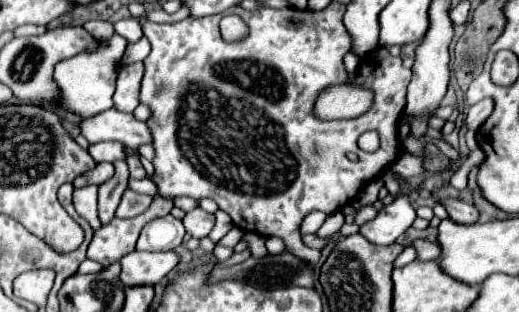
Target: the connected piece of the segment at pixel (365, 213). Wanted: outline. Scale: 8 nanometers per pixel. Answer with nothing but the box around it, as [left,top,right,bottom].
[356,204,378,226]

